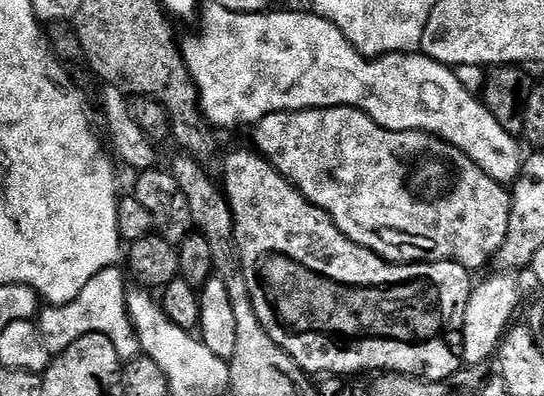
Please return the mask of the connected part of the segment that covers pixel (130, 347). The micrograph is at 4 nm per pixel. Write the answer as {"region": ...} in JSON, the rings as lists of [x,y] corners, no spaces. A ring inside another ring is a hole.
{"region":[[[114,265],[101,270],[84,286],[75,301],[59,307],[49,305],[40,310],[40,335],[47,344],[50,354],[58,355],[80,337],[99,332],[108,336],[116,346],[122,360],[128,361],[138,356],[139,341],[129,318],[129,310],[127,310],[127,286],[125,287],[123,275],[118,269],[119,267]]]}

